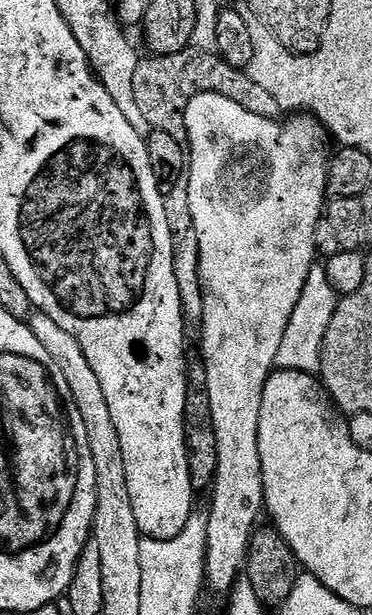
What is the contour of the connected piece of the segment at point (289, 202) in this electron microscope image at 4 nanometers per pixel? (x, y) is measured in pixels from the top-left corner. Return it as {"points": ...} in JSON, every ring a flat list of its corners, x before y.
{"points":[[200,92,189,105,186,106,186,110,183,115,182,131,188,135,186,139,186,155,188,157,188,183,186,185,188,190,188,205,190,206,190,218,194,222,194,230,196,231,196,237,198,238,198,254,200,255,200,289,204,295,204,319,199,321,198,328,200,328,200,348,204,351,204,357,202,357,202,363,204,366,204,373,206,374,206,386,208,387,208,397,210,398,210,414,212,415,212,421,214,422,214,438,218,438,218,470,216,471,216,479,213,480,210,489,210,495,212,495,212,508,208,512,208,525,206,526,206,547,204,547,204,583,207,591,212,592,224,592,224,594,231,593,235,589,238,581,241,579,242,573,246,568,246,561,248,559,248,544,252,541,252,534,258,527,258,521,260,512,265,511,264,507,264,483,262,482,262,474,260,470,260,459,258,458,258,414,262,410,262,390,266,386,268,377,272,375,274,369,277,367,276,359,278,358,278,350,282,346,282,338,286,334,286,326,290,326,290,318,294,314,294,306,298,306,298,298,302,298,302,290,306,286,306,278,310,274,310,270,317,263,316,260,316,249,318,249,318,243,315,240,315,230,321,227,322,217,326,212,326,191,328,188,328,161,330,159,330,152,324,149,324,144,320,141,320,136,313,129,316,127,315,121,310,118,292,118,289,124,280,125,276,120,267,120,264,116,259,116,259,111,249,110,244,108,242,105,236,104,231,101,228,97,222,97,214,92]]}

